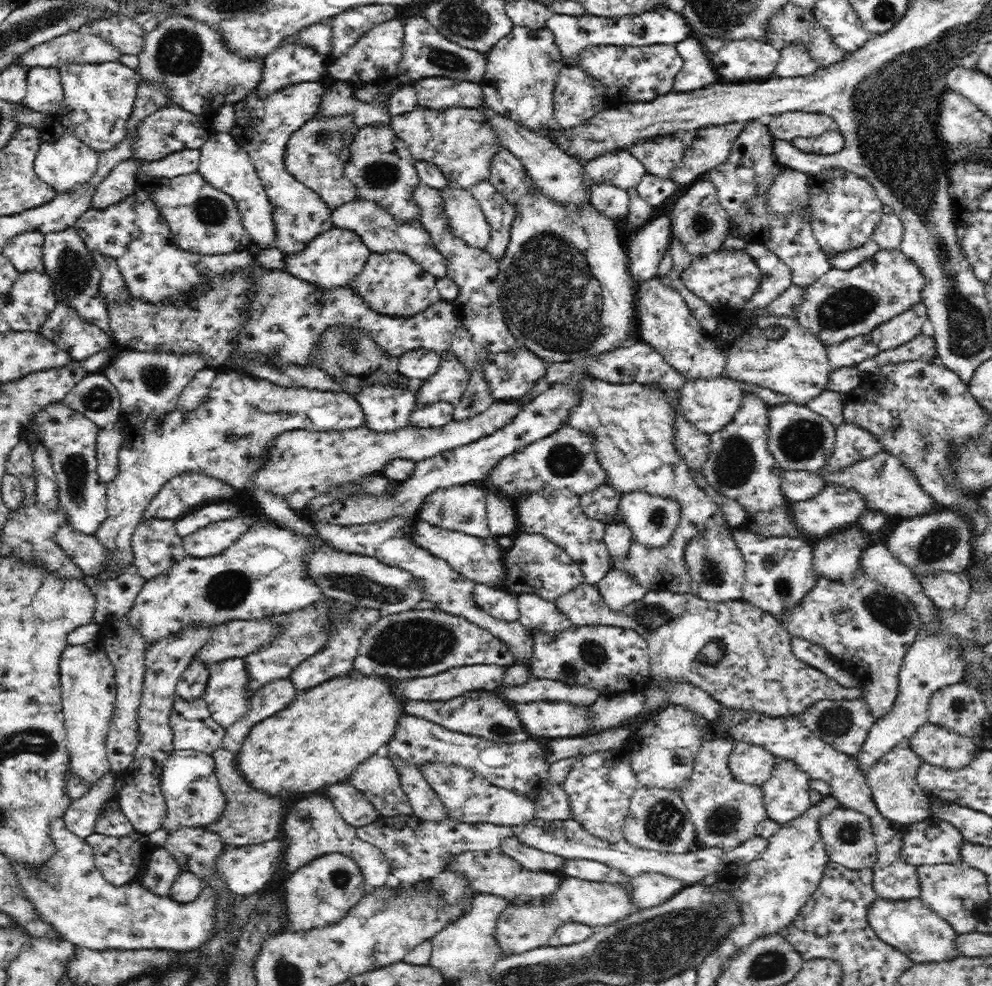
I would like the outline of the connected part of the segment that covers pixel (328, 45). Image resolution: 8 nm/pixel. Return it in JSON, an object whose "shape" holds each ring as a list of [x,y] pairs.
{"shape":[[[326,17],[297,29],[293,34],[284,36],[280,46],[295,44],[297,47],[309,48],[328,61],[332,55],[332,48],[334,48],[332,20],[333,17]]]}

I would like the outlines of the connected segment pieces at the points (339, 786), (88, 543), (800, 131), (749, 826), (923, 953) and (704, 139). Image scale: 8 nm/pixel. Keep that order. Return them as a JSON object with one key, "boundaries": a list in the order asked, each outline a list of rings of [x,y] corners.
{"boundaries":[[[[348,780],[328,784],[323,788],[322,794],[333,800],[336,809],[348,824],[364,826],[377,817],[372,803]]],[[[65,522],[54,529],[51,541],[80,566],[86,575],[96,572],[105,561],[105,550],[93,535],[80,535]]],[[[799,110],[775,114],[767,126],[774,139],[788,141],[816,136],[828,129],[838,128],[837,122],[830,115]]],[[[710,723],[703,733],[694,768],[684,786],[678,790],[696,827],[694,840],[705,847],[734,848],[755,836],[761,820],[769,817],[763,786],[744,783],[730,769],[730,755],[736,744],[728,732]]],[[[877,898],[868,917],[882,940],[906,953],[915,963],[947,963],[962,956],[956,927],[930,910],[919,898],[906,901]]],[[[743,122],[714,125],[693,131],[691,141],[685,147],[683,157],[668,176],[677,186],[691,186],[700,175],[710,173],[730,154],[732,141],[742,130]]]]}

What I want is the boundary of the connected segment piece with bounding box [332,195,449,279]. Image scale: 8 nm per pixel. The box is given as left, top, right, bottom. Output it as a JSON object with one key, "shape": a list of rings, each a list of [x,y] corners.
{"shape":[[[360,195],[332,210],[332,218],[335,226],[356,232],[371,252],[400,252],[422,264],[427,272],[438,279],[447,277],[448,260],[435,248],[430,232],[418,218],[397,217],[384,203]]]}

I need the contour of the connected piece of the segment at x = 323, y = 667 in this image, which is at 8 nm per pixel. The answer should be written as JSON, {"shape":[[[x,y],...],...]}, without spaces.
{"shape":[[[354,607],[351,620],[348,623],[341,623],[336,628],[335,634],[328,643],[324,646],[324,650],[316,656],[308,657],[308,660],[302,661],[292,672],[288,674],[287,678],[290,679],[292,686],[296,691],[308,689],[310,686],[316,686],[320,682],[324,682],[334,678],[338,675],[346,674],[349,670],[353,669],[353,660],[356,656],[360,635],[373,623],[380,618],[380,612],[374,609],[366,609]]]}

